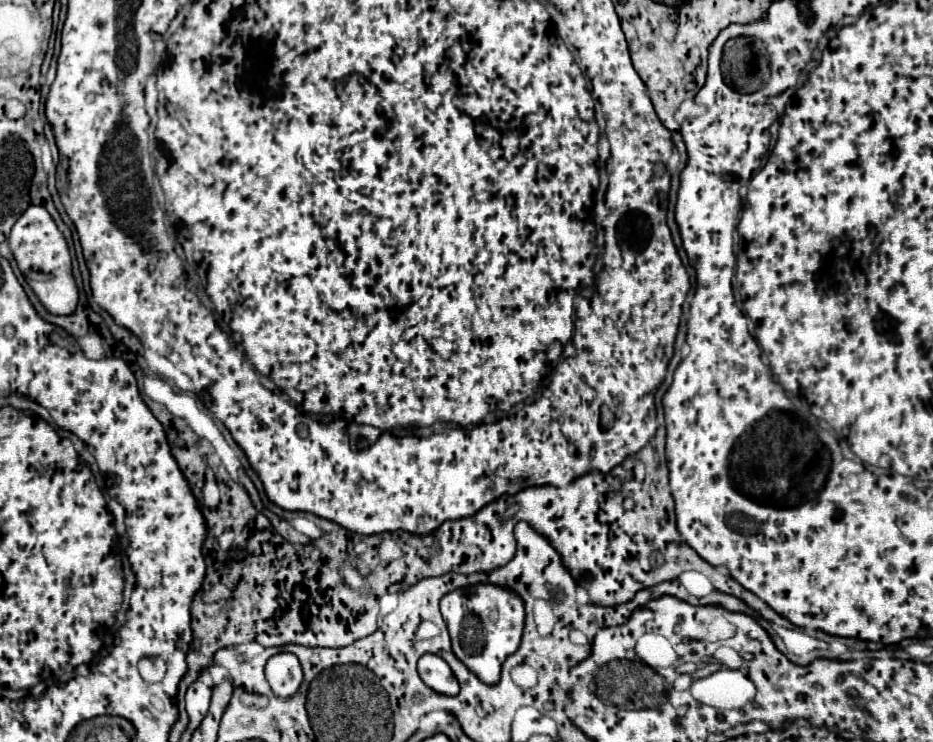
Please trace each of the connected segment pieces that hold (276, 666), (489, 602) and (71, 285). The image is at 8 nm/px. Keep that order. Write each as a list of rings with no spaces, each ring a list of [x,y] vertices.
[[[278,653],[266,663],[266,679],[274,695],[294,695],[302,683],[302,667],[296,655]]]
[[[472,585],[456,589],[440,601],[442,617],[448,625],[454,655],[486,685],[500,681],[500,669],[508,655],[512,655],[522,639],[524,605],[516,593],[496,585]]]
[[[30,205],[20,215],[10,233],[10,249],[24,279],[28,281],[40,303],[46,307],[46,311],[52,315],[72,315],[78,305],[78,287],[72,275],[72,257],[64,235],[56,227],[46,207]]]

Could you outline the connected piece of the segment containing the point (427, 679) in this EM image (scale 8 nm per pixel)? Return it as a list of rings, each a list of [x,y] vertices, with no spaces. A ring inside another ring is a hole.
[[[432,653],[422,655],[420,661],[418,661],[418,673],[420,673],[422,681],[430,689],[434,689],[436,693],[458,695],[458,691],[460,691],[458,681],[452,675],[448,663],[442,657],[438,657],[438,655],[432,655]]]

